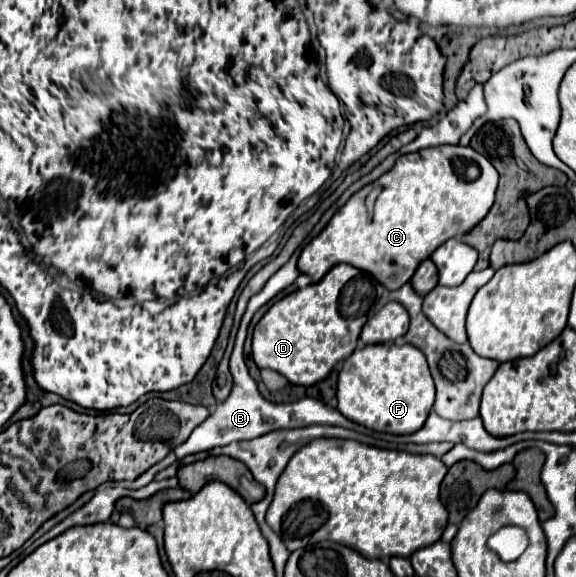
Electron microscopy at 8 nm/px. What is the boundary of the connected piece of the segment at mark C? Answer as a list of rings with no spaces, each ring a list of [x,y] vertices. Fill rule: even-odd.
[[[438,146],[438,148],[426,148],[422,152],[404,154],[392,170],[382,174],[380,182],[374,182],[370,188],[362,188],[356,192],[344,208],[340,208],[330,224],[310,242],[304,246],[300,254],[300,272],[308,274],[312,282],[320,282],[326,272],[336,264],[350,264],[358,270],[364,270],[372,274],[384,288],[398,290],[400,286],[408,284],[414,276],[420,262],[432,256],[432,252],[444,244],[450,238],[460,238],[468,230],[472,230],[478,222],[482,222],[488,214],[488,210],[494,204],[494,192],[498,186],[498,172],[496,168],[476,150],[470,146]],[[374,186],[380,186],[382,192],[376,198],[372,218],[368,220],[368,208],[366,208],[366,196]]]

